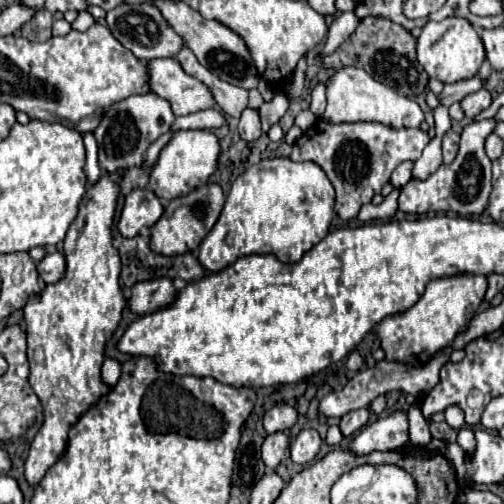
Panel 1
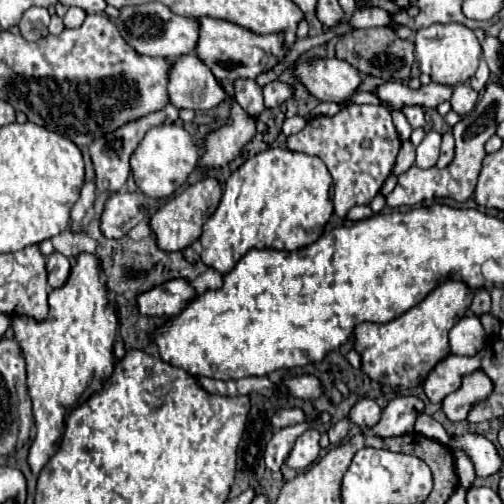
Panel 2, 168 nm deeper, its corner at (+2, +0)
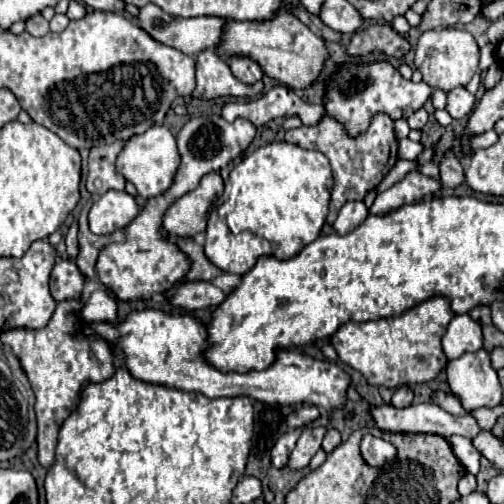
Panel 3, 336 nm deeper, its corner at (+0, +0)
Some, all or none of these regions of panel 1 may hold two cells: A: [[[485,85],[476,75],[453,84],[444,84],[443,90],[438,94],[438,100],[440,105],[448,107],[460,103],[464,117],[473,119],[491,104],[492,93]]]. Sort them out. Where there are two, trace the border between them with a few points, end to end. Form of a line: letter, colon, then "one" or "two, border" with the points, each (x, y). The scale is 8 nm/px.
A: two, border (484, 86), (468, 93), (460, 103)

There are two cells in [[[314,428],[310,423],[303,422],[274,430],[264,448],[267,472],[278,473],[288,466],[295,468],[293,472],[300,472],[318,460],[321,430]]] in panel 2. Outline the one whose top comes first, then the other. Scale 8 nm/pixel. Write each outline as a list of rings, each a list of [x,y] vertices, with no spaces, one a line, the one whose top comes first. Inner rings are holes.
[[[303,422],[273,431],[272,438],[268,440],[264,448],[263,458],[267,472],[278,473],[285,468],[284,462],[286,462],[297,438],[311,426],[310,423]]]
[[[312,425],[297,438],[284,462],[285,468],[288,469],[288,466],[291,466],[291,468],[295,468],[293,472],[300,472],[308,469],[314,461],[318,460],[321,430],[314,430],[314,428],[315,426]]]

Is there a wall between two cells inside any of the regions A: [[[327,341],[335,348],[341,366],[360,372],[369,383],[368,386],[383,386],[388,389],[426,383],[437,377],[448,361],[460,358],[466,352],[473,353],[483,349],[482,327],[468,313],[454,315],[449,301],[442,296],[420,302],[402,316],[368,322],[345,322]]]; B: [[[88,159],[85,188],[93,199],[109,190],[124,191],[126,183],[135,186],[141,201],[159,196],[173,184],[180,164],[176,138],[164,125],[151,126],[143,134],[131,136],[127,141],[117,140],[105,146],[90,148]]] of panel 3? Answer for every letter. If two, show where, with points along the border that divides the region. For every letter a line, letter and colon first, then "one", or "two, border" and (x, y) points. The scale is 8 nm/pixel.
A: two, border (453, 314), (441, 338), (442, 351), (448, 360)
B: two, border (125, 141), (116, 156), (114, 168), (126, 182)

